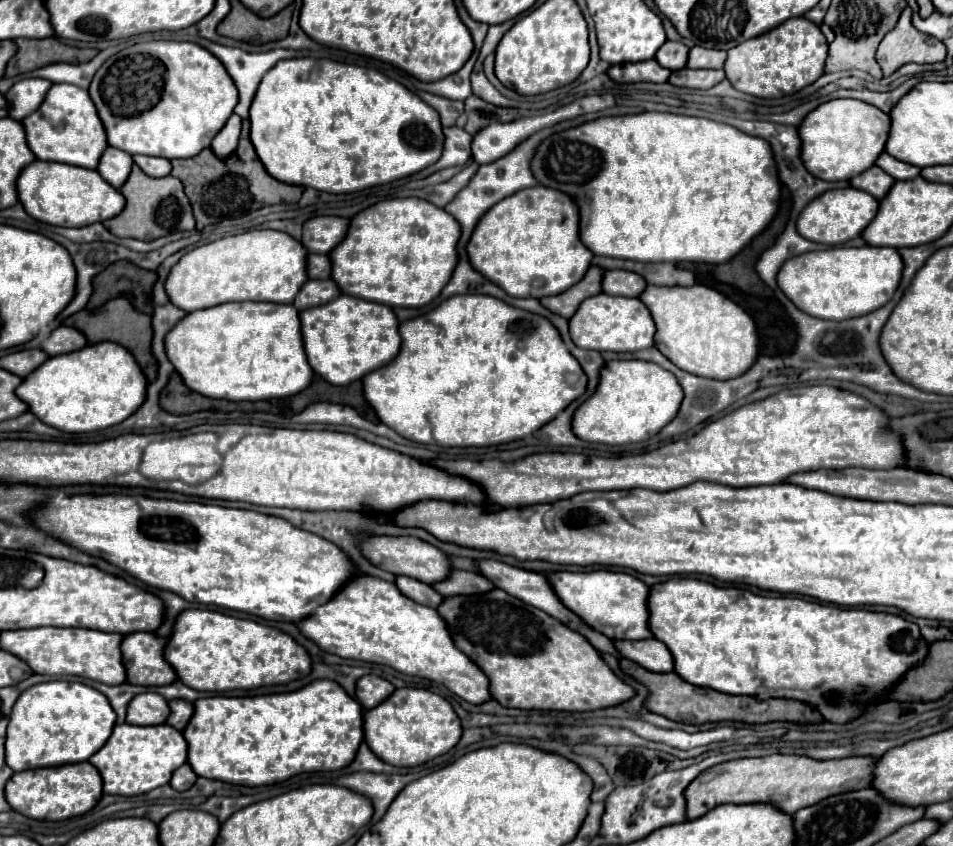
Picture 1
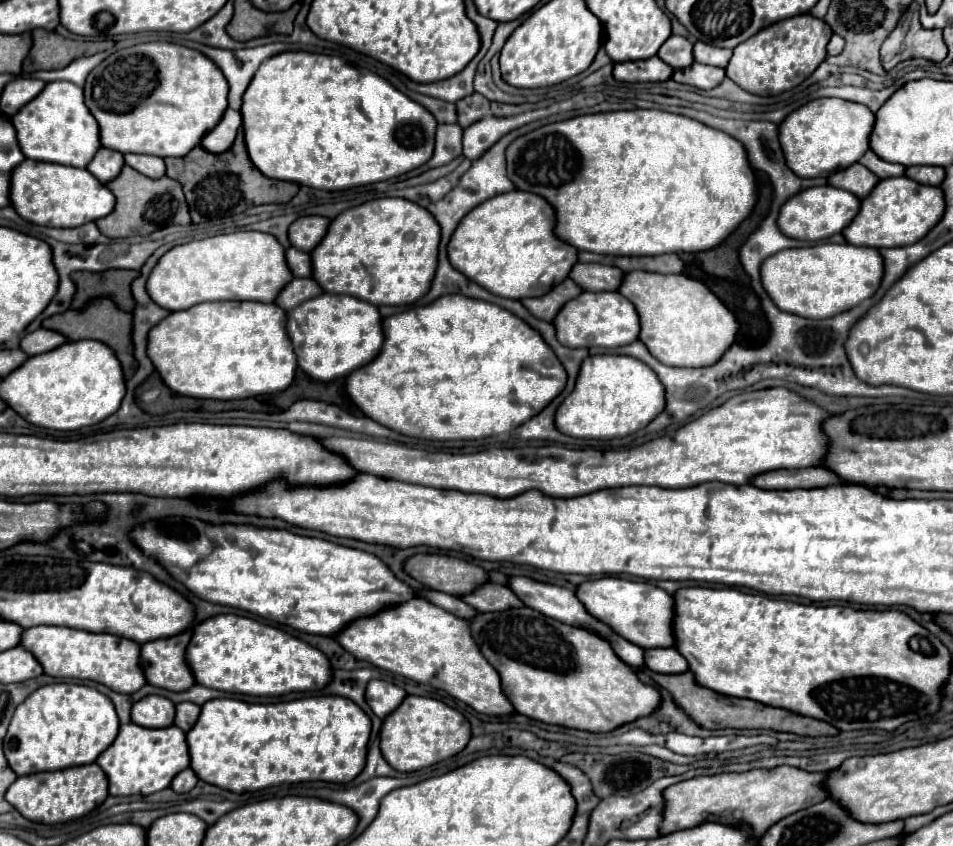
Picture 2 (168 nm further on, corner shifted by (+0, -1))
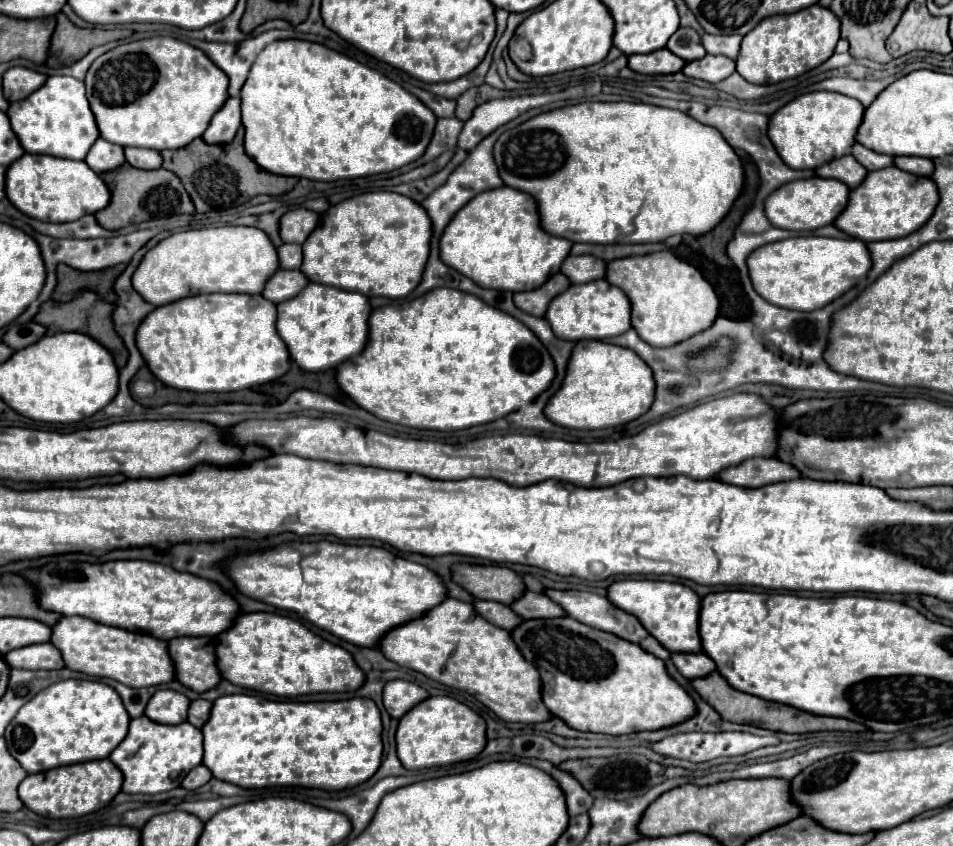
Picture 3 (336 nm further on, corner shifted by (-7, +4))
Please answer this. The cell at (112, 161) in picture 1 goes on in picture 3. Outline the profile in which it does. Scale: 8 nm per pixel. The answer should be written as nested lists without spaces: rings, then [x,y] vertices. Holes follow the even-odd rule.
[[[98,138],[98,142],[90,148],[90,152],[86,156],[86,164],[92,166],[92,170],[98,174],[114,170],[114,168],[122,166],[124,162],[126,162],[124,148],[112,144],[112,142],[106,142],[102,138]]]

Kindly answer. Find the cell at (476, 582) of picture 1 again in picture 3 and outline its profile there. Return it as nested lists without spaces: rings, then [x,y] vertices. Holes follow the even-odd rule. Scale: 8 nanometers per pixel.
[[[526,590],[518,600],[514,600],[510,604],[510,608],[514,610],[514,614],[518,614],[520,618],[556,618],[556,616],[564,616],[564,610],[554,604],[550,598],[546,598],[544,594],[536,594]]]

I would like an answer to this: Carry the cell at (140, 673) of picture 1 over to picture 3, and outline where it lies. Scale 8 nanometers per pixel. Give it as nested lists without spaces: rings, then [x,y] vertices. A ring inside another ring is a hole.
[[[182,636],[168,642],[168,654],[174,662],[176,680],[182,686],[194,692],[206,692],[218,684],[220,674],[212,642],[214,640],[208,636]]]

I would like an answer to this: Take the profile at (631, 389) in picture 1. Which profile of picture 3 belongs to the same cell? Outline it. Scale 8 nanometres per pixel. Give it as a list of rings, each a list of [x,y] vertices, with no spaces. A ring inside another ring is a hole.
[[[582,340],[572,350],[562,388],[548,400],[544,414],[558,426],[600,430],[632,422],[652,406],[652,370],[632,350],[600,340]]]

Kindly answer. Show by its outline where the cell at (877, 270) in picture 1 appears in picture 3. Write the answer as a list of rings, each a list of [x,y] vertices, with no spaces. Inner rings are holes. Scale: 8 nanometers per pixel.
[[[798,236],[798,238],[788,238],[760,246],[748,258],[748,270],[754,290],[774,306],[802,310],[802,312],[820,310],[826,304],[834,302],[836,298],[844,296],[850,288],[854,288],[860,280],[868,276],[870,266],[872,266],[872,258],[868,258],[868,248],[862,240],[856,238],[838,240],[838,238],[820,238],[820,236]]]

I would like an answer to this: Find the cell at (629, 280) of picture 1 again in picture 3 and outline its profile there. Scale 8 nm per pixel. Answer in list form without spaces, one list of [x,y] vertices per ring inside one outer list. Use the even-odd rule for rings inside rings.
[[[568,256],[560,270],[572,284],[586,284],[606,276],[606,262],[596,256]]]

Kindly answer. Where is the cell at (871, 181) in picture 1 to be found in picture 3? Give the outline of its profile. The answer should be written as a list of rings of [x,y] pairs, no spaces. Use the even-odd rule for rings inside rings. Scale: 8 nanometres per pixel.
[[[852,154],[836,158],[824,166],[820,166],[816,170],[816,174],[820,178],[834,178],[844,182],[848,188],[856,188],[858,184],[864,182],[864,178],[868,176],[868,170],[864,170],[864,166],[860,162],[856,162],[856,158]]]

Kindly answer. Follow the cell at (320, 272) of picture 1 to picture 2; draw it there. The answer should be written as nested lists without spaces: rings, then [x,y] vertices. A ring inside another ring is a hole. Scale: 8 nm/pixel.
[[[289,247],[285,257],[287,257],[287,265],[289,265],[289,269],[293,271],[295,277],[311,275],[311,257],[309,257],[309,253],[297,251],[295,247]]]

